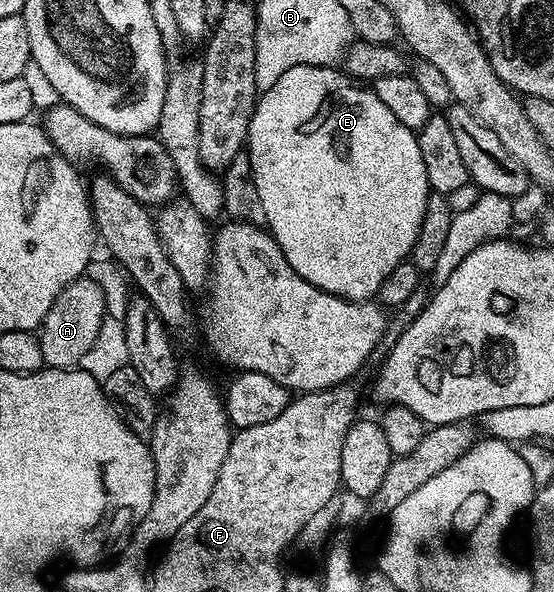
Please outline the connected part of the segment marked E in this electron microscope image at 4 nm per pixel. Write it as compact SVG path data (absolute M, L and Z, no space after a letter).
M297 65L289 69L289 73L281 73L275 84L256 98L255 112L247 130L245 152L251 162L252 179L261 201L266 230L277 241L281 253L285 253L285 261L289 261L289 265L293 265L295 272L305 277L305 281L317 285L317 289L325 293L352 301L374 300L381 289L381 281L385 281L385 277L389 277L389 273L393 273L393 269L397 269L397 265L404 263L410 256L425 217L429 188L425 177L425 161L421 161L418 134L393 117L393 109L381 102L375 90L352 79L342 70L334 66Z

